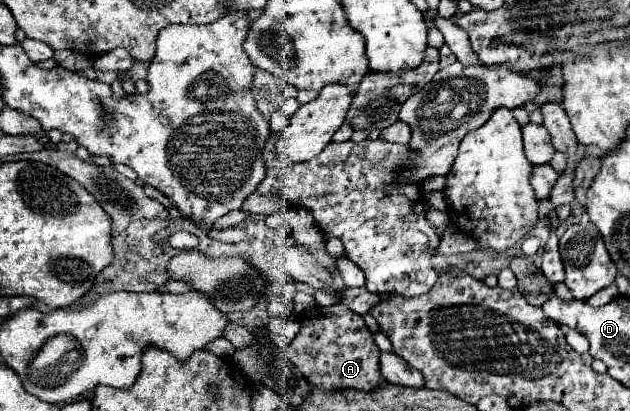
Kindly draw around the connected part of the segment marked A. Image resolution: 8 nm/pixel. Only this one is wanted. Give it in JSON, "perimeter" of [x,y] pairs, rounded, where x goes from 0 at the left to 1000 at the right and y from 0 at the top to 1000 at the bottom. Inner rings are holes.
{"perimeter":[[[546,740],[521,749],[495,749],[476,779],[479,798],[454,852],[454,871],[483,910],[483,920],[521,954],[527,949],[578,949],[600,944],[610,920],[603,910],[603,852],[584,803],[578,774]]]}

